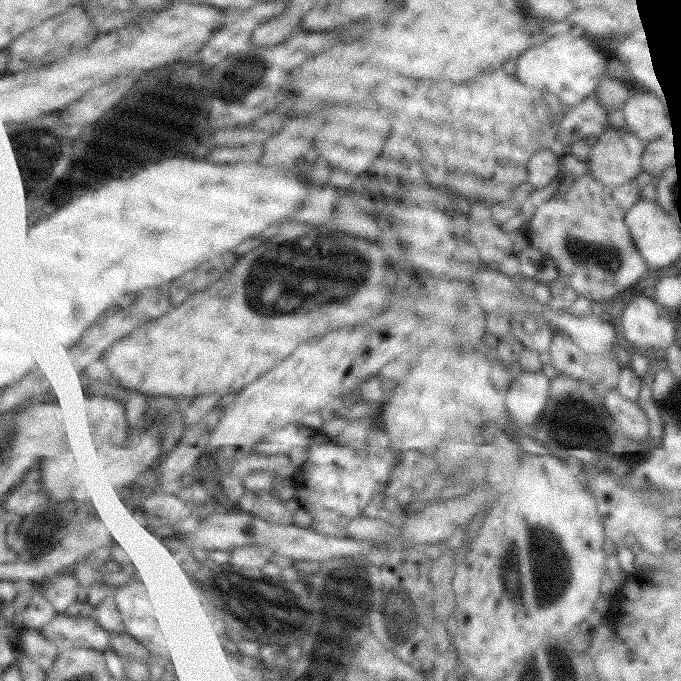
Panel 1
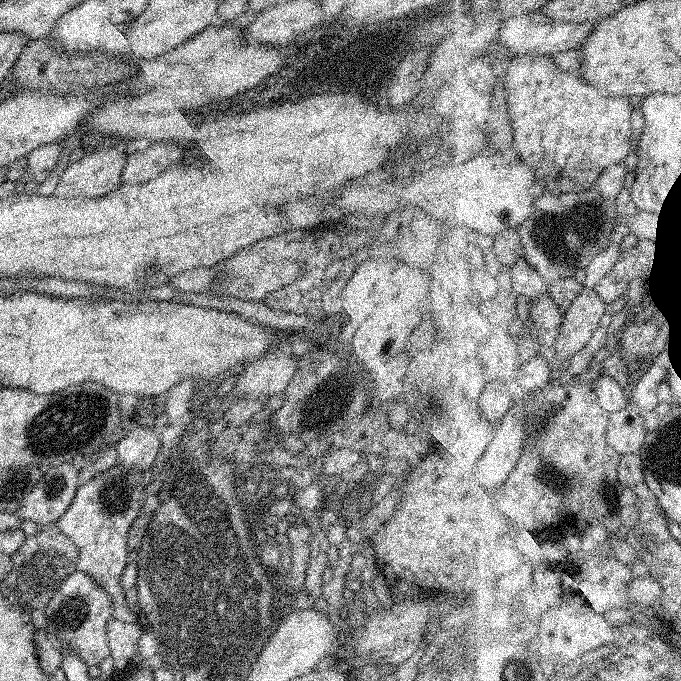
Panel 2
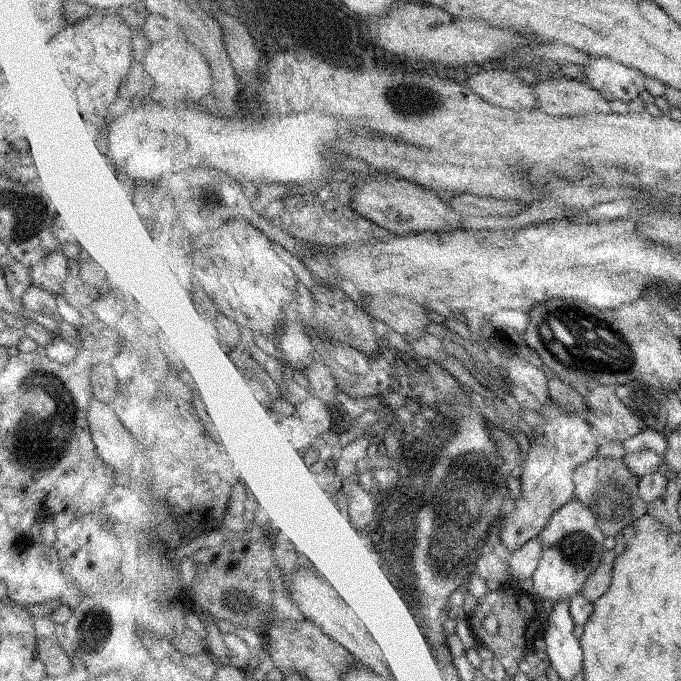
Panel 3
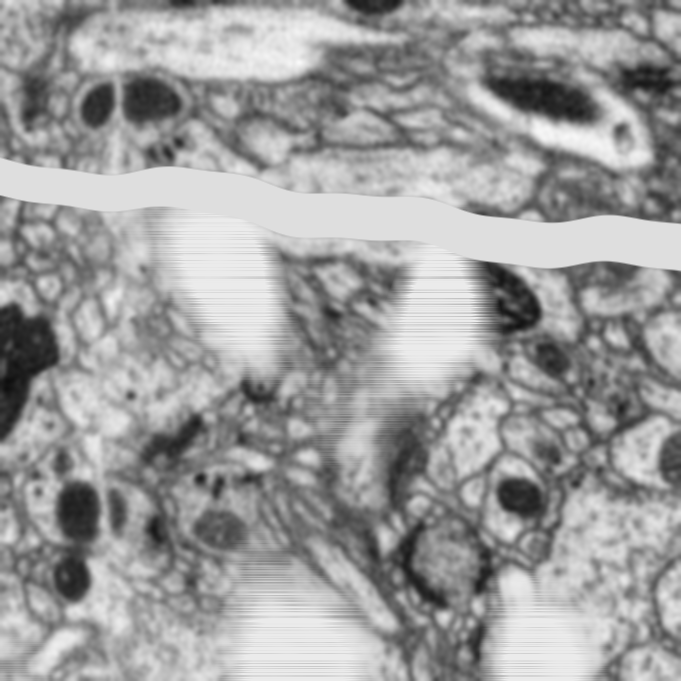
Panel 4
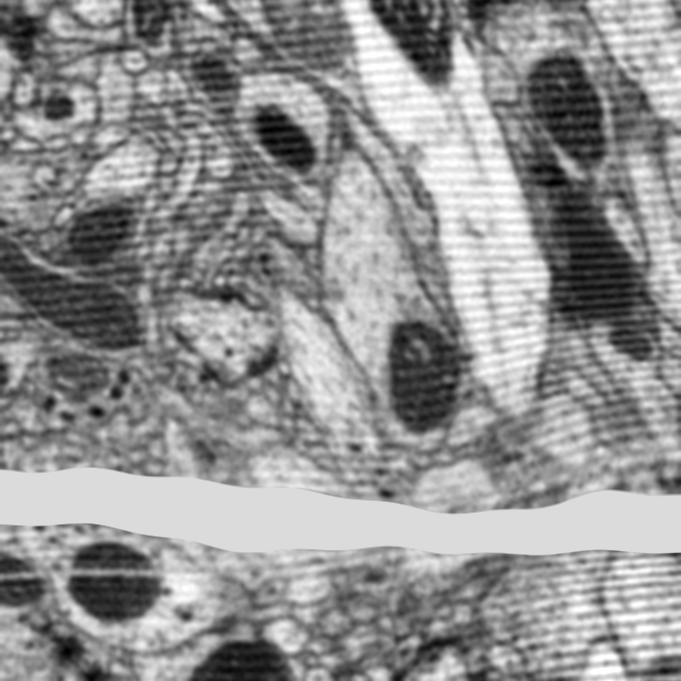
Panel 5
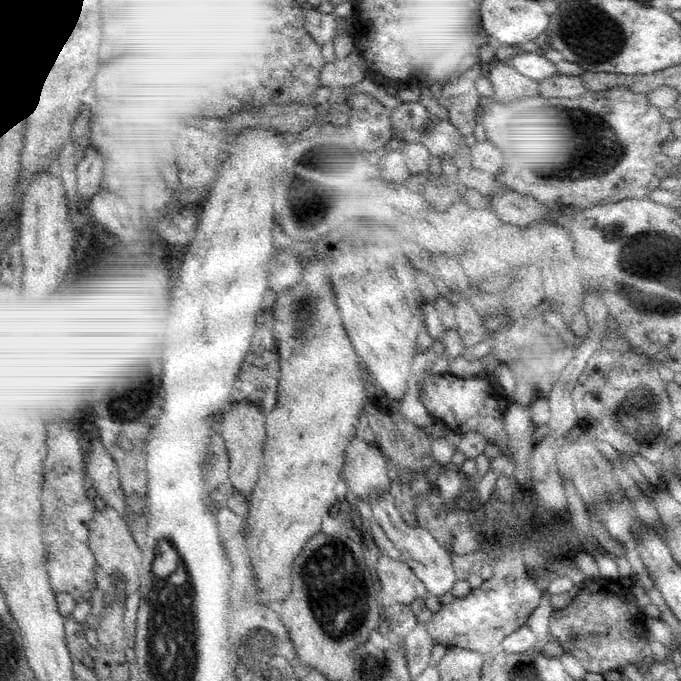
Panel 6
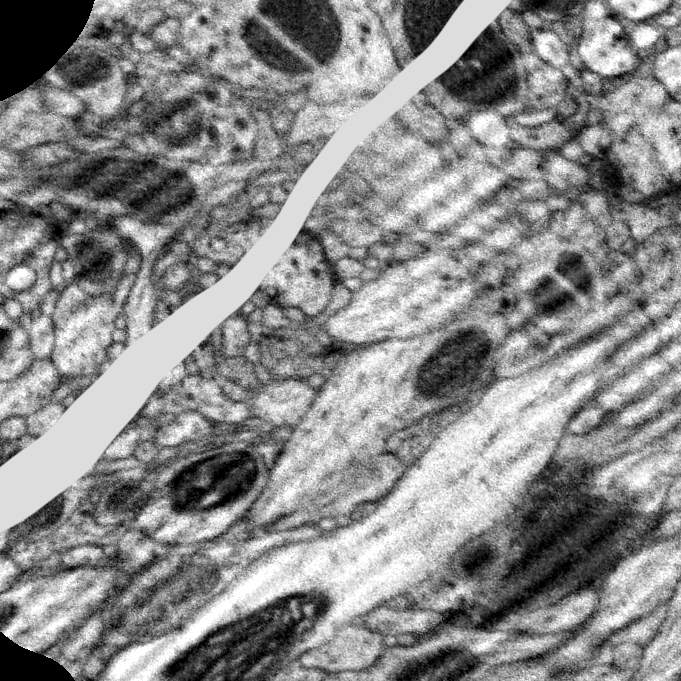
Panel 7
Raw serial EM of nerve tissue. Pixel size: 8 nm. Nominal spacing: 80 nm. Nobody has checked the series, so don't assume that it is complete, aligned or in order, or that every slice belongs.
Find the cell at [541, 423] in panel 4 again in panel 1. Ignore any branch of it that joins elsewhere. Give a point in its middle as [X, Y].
[64, 632]

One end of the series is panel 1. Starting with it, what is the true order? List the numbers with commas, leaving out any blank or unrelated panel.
1, 5, 7, 6, 4, 3, 2

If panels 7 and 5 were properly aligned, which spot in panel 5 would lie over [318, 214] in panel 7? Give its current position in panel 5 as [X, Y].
[220, 398]

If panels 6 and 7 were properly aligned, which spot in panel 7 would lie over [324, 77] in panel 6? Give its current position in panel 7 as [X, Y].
[656, 237]

